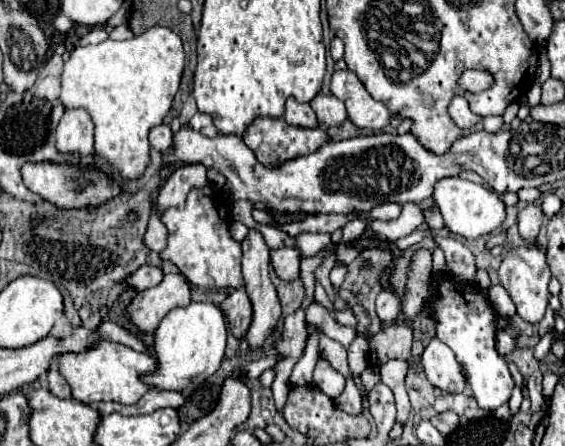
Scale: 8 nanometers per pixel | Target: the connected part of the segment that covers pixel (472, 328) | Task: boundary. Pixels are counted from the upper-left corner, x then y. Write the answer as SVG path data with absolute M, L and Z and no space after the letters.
M450 277L446 281L434 283L434 289L438 295L430 303L430 311L436 323L438 339L456 353L456 359L466 369L466 377L478 405L486 411L498 409L500 405L508 403L514 389L514 379L508 371L506 361L496 353L494 309L484 301L480 293L474 293L472 285L454 283Z

